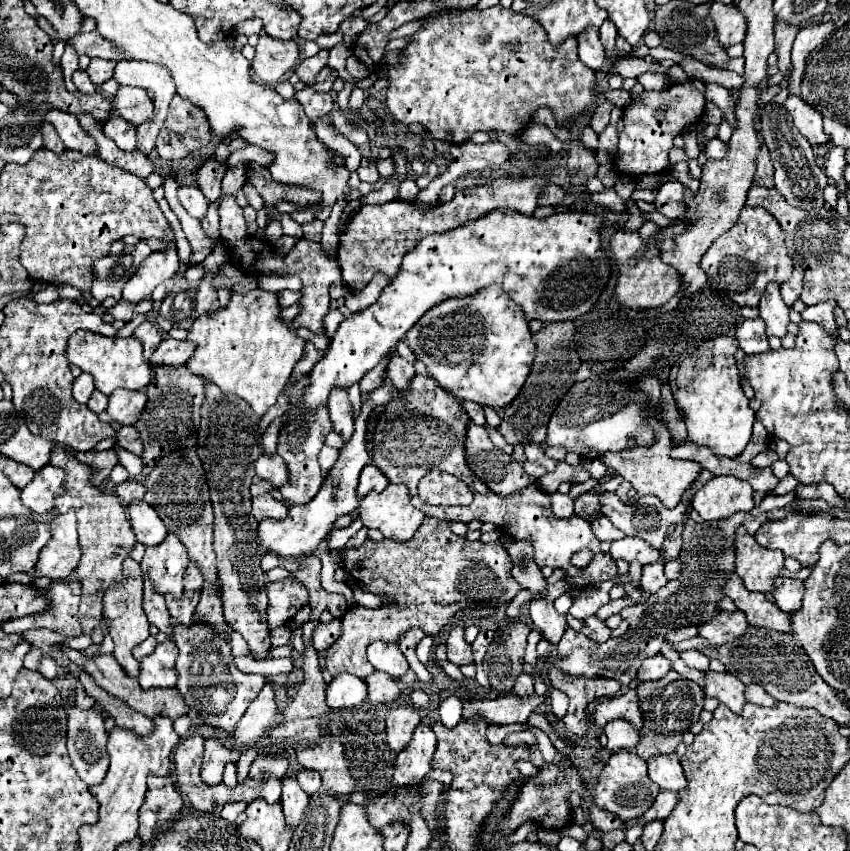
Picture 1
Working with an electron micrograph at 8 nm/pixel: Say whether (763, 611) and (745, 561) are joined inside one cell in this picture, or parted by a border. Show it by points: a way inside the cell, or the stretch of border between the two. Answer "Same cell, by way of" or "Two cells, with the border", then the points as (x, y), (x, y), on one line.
Two cells, with the border (735, 573), (742, 579), (744, 586), (749, 591), (755, 593), (764, 593)

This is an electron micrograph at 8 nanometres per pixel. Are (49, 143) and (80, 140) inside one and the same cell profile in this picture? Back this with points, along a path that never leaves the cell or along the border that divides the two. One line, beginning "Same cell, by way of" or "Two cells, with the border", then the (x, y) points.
Two cells, with the border (44, 122), (50, 123), (52, 124), (52, 126), (54, 126), (56, 132), (58, 133), (58, 136), (62, 139), (62, 142), (64, 143), (65, 149)

